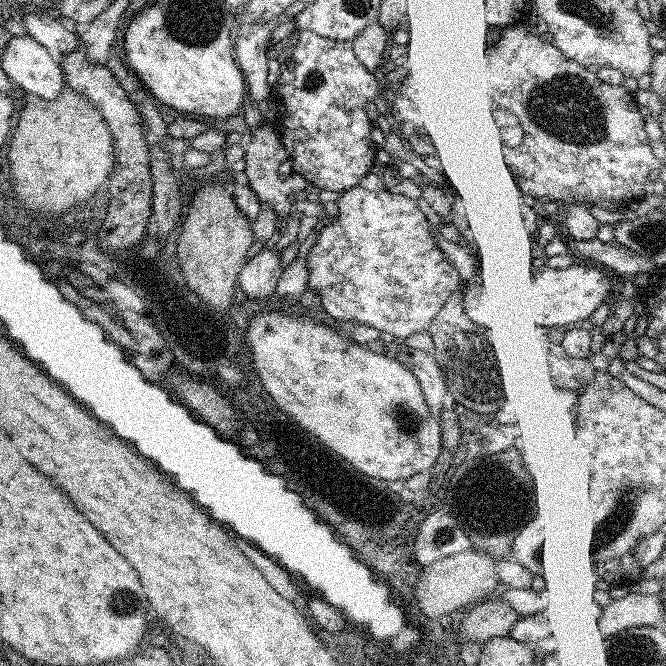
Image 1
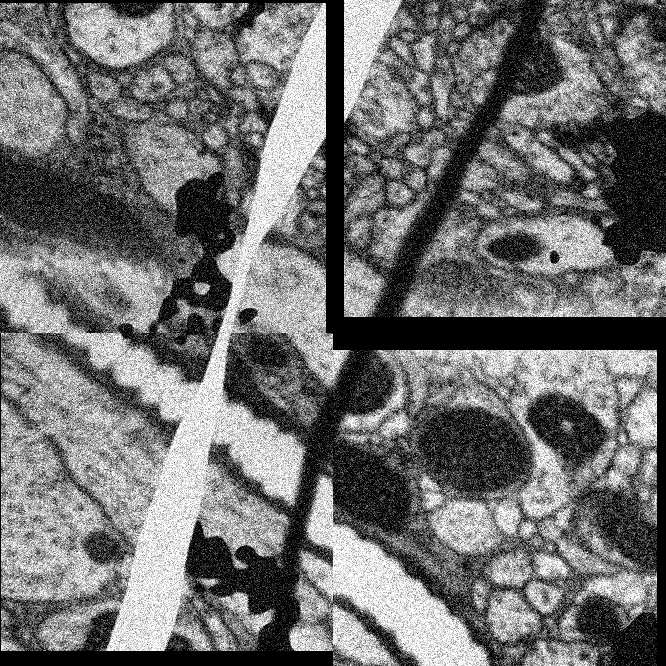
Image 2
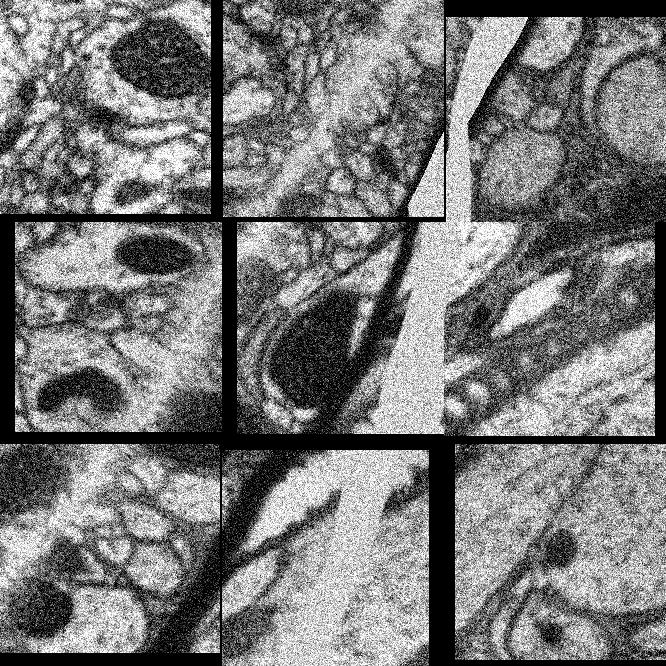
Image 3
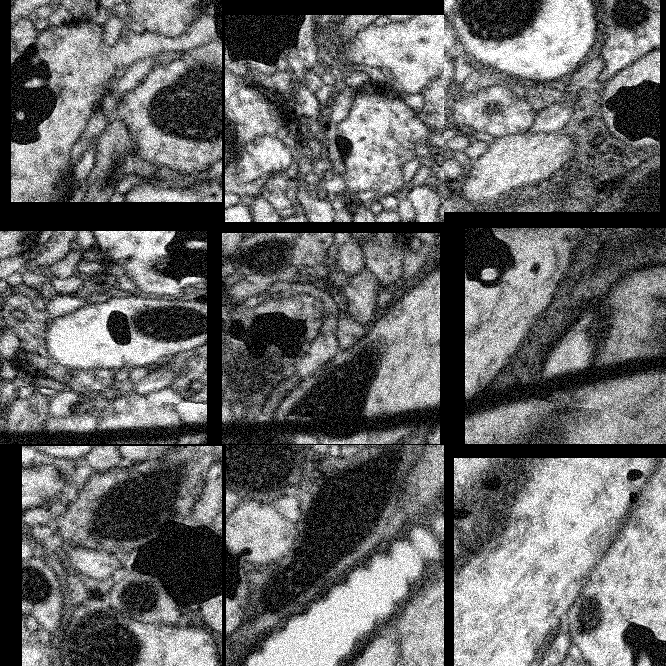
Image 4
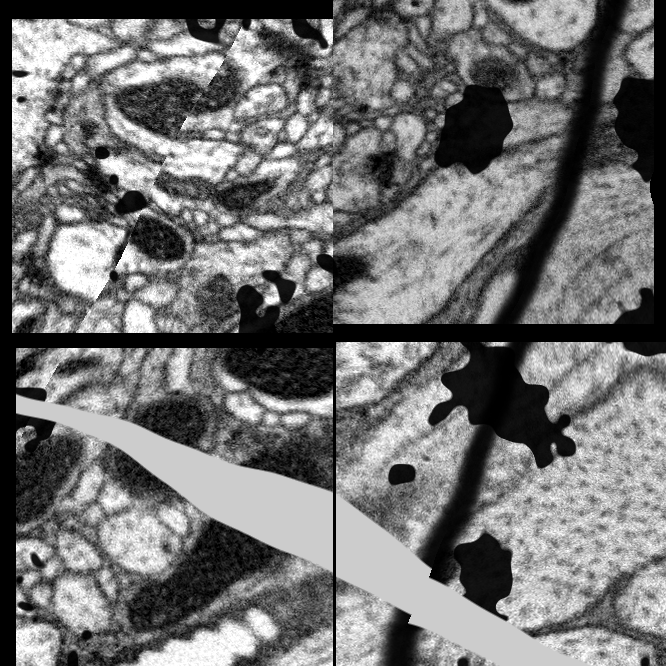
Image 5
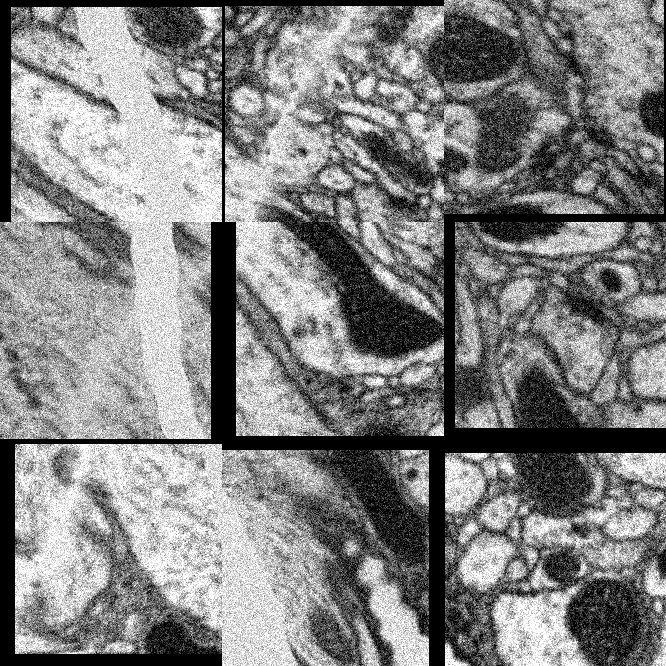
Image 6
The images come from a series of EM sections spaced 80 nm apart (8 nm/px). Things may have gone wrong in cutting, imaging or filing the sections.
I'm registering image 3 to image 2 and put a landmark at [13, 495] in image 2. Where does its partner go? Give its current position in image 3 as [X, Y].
[644, 499]

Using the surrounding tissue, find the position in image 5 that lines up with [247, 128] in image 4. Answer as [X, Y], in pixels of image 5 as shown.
[251, 75]

